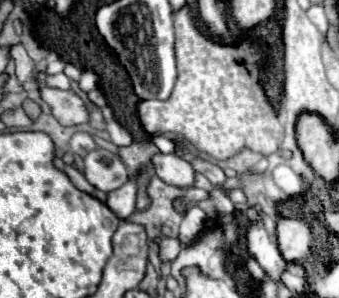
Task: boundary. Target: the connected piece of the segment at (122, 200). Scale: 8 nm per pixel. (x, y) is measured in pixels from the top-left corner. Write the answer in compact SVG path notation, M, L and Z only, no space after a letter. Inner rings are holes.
M128 181L118 191L108 193L108 207L120 219L126 219L134 211L134 199L136 199L136 185L132 181Z

